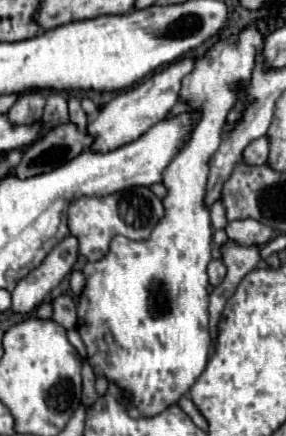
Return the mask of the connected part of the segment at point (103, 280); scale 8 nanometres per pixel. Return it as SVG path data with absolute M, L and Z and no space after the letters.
M255 23L245 27L241 33L217 41L197 63L195 71L183 79L181 99L187 99L193 109L203 111L203 119L195 127L191 141L181 149L181 153L165 169L163 185L167 187L165 217L157 223L147 241L131 241L127 237L115 237L111 241L109 253L95 263L85 263L83 275L87 279L85 291L79 299L79 319L77 331L87 347L87 363L93 367L95 377L105 377L115 383L123 393L129 393L133 401L133 417L153 417L175 405L203 373L209 359L209 281L207 265L211 261L211 219L205 207L205 183L207 183L207 163L215 155L223 123L229 109L235 103L235 87L247 85L251 79L255 55L263 49L265 37L257 31Z

